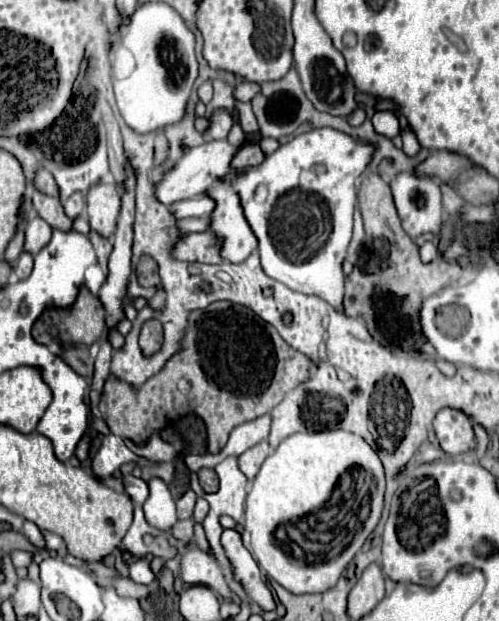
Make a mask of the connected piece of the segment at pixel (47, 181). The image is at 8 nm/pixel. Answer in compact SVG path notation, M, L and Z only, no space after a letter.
M45 173L45 175L35 175L33 185L35 185L37 191L41 191L41 193L45 193L45 195L57 195L57 185L53 183L53 179L51 179L49 173Z

